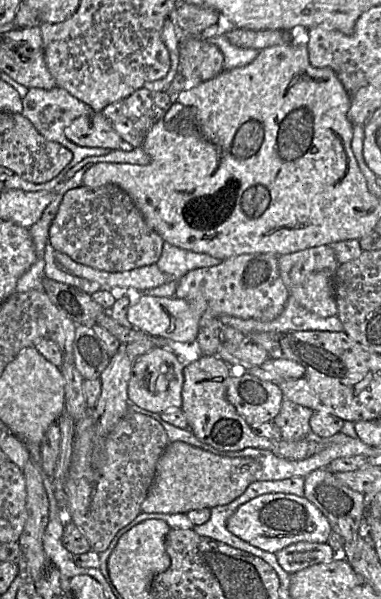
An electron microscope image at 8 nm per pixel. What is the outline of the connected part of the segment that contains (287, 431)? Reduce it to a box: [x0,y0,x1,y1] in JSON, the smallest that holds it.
[273,399,313,441]

